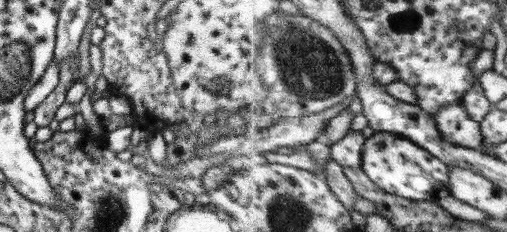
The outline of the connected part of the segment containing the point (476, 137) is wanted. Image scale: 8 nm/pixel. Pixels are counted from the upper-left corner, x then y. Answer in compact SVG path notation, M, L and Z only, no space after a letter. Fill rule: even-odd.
M464 101L445 106L435 118L439 130L451 144L479 151L483 149L482 124L473 120L473 116L467 110Z

